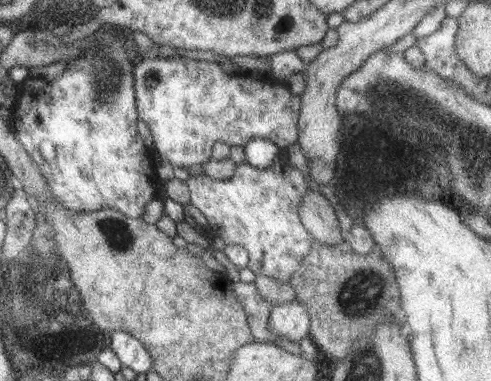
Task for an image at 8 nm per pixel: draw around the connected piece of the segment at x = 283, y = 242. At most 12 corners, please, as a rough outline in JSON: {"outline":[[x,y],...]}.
{"outline":[[281,151],[228,180],[186,181],[209,240],[289,283],[315,239],[299,208],[310,186]]}

